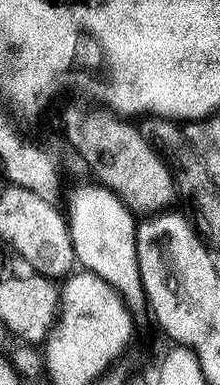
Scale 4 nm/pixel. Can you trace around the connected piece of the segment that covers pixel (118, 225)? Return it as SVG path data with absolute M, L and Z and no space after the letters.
M91 185L80 186L73 192L72 211L67 211L66 214L76 261L87 273L106 280L106 284L110 284L110 288L114 288L118 296L122 296L133 315L140 316L143 310L145 313L149 309L149 304L138 264L137 215L103 186Z

